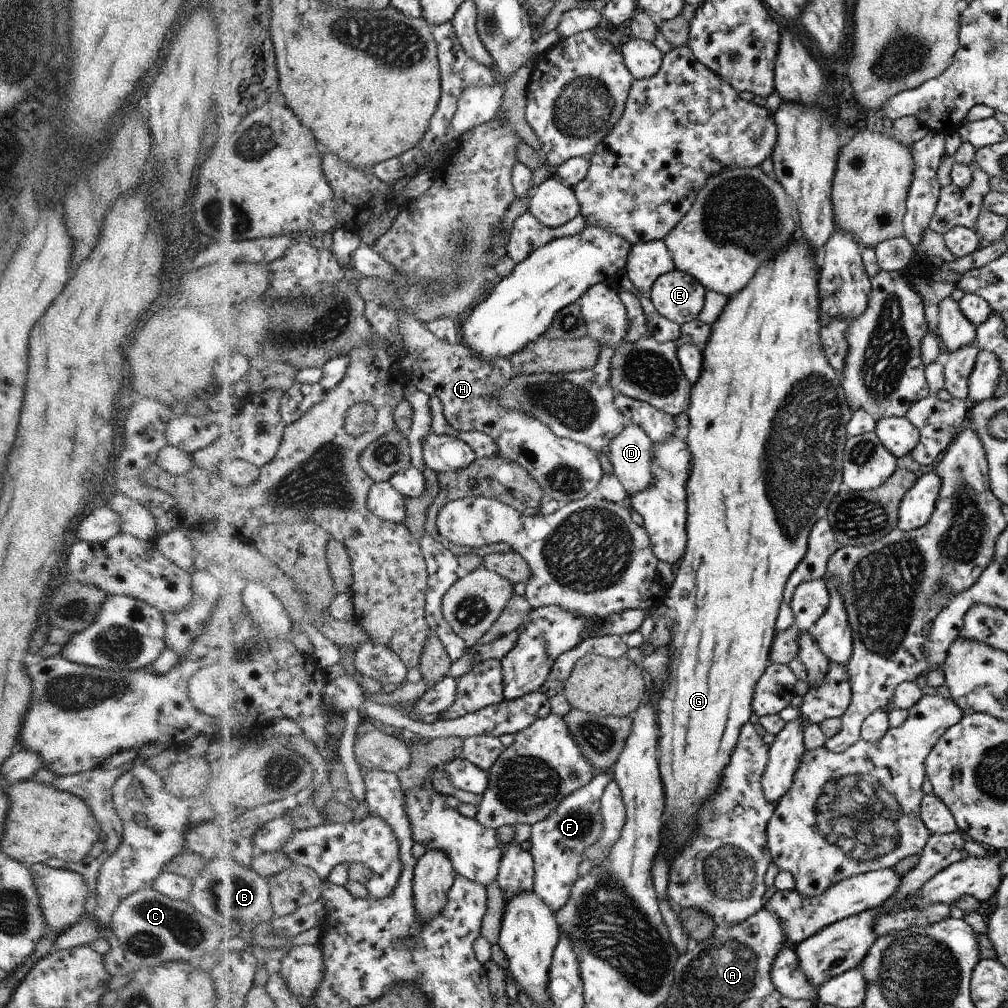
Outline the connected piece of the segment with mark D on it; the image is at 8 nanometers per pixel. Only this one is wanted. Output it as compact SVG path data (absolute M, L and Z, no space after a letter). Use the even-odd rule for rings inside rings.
M627 422L618 436L610 440L608 459L613 474L624 490L632 496L654 484L652 466L652 440L638 424Z

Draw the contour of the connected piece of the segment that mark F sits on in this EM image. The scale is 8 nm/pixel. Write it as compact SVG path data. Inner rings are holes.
M608 772L598 774L588 785L571 793L558 806L554 813L536 824L532 830L527 849L533 855L534 861L534 888L533 892L550 907L554 913L562 910L562 906L569 902L574 882L581 873L581 866L589 845L602 838L602 828L605 819L601 814L601 801L604 799L606 786L612 778Z

